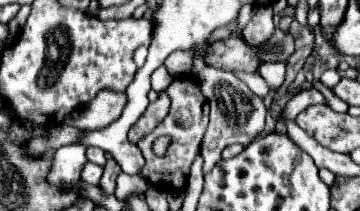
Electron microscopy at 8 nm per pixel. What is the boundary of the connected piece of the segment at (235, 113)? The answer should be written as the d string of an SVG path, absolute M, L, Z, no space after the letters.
M201 70L201 72L191 72L201 84L201 92L207 96L211 104L211 122L203 138L201 146L201 156L203 156L203 172L207 174L219 160L221 160L221 150L229 144L249 144L253 142L265 128L265 104L259 96L255 96L241 80L237 80L231 72L227 70Z

